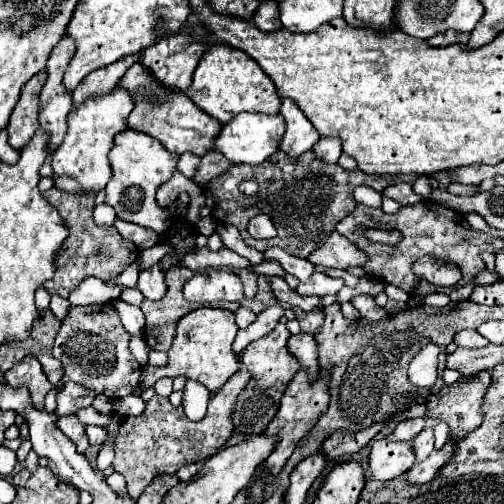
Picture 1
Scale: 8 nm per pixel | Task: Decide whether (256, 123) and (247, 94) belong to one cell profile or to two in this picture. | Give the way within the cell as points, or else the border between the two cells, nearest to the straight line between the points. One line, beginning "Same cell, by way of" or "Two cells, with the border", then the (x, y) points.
Two cells, with the border (222, 125), (229, 123), (236, 115), (239, 115), (241, 112), (256, 112), (270, 115), (275, 115), (279, 113)

